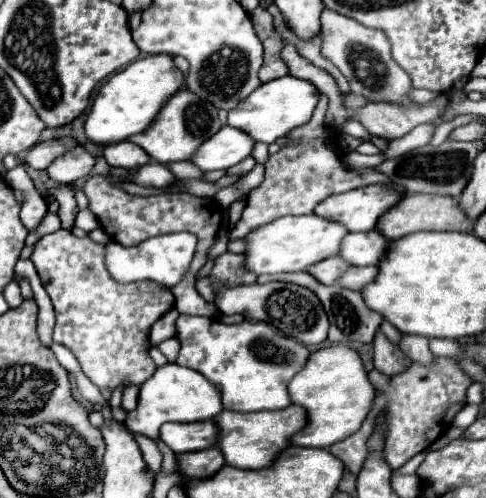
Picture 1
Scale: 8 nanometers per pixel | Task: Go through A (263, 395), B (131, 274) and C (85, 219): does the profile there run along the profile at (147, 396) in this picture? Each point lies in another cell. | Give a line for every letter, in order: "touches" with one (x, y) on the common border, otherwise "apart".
A: touches (206, 379)
B: apart
C: apart

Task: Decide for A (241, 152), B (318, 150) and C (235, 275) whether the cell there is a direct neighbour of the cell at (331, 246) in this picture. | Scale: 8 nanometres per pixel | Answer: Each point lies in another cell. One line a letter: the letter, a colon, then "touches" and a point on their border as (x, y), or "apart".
A: apart
B: touches (277, 219)
C: touches (247, 267)

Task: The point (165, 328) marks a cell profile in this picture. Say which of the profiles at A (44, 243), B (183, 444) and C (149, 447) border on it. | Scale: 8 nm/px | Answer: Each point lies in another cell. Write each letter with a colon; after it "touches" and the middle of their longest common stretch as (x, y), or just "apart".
A: touches (156, 321)
B: apart
C: apart

